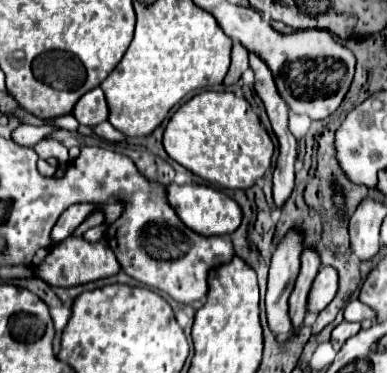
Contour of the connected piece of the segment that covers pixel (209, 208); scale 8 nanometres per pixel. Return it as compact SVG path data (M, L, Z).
M170 183L168 185L168 199L170 199L170 205L176 209L178 217L200 235L228 235L234 229L238 229L238 225L242 221L242 209L238 209L234 199L230 199L224 191L212 189L208 185Z

